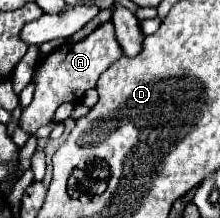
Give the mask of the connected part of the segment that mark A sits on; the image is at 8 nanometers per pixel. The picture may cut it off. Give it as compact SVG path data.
M104 22L102 26L98 26L98 30L88 34L84 40L80 40L80 42L64 42L60 48L56 48L46 58L42 58L40 64L36 66L36 70L34 70L34 76L32 76L32 82L36 84L34 100L22 112L22 126L24 126L24 130L26 132L37 130L34 135L38 138L48 137L55 126L59 124L56 122L48 124L50 118L54 116L56 108L60 104L64 104L64 102L80 102L82 96L86 94L86 90L96 86L98 76L112 62L116 62L120 56L122 56L122 48L120 48L120 44L116 40L114 24L112 22Z

